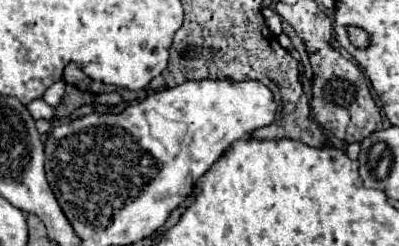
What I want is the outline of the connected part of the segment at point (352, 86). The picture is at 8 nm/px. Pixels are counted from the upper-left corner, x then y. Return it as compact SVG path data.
M323 49L323 55L311 55L311 67L313 67L311 113L323 129L331 131L337 139L345 143L359 143L369 133L379 131L383 127L381 111L371 97L369 79L353 61L345 59L337 49L333 51Z

